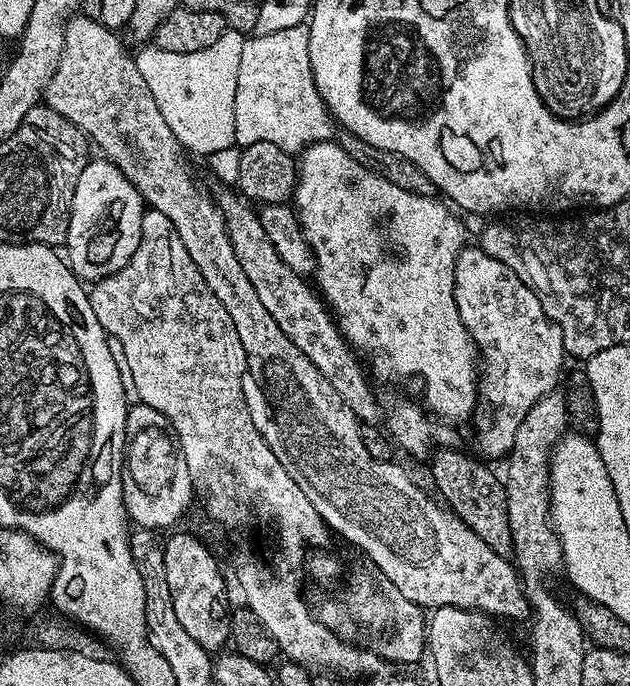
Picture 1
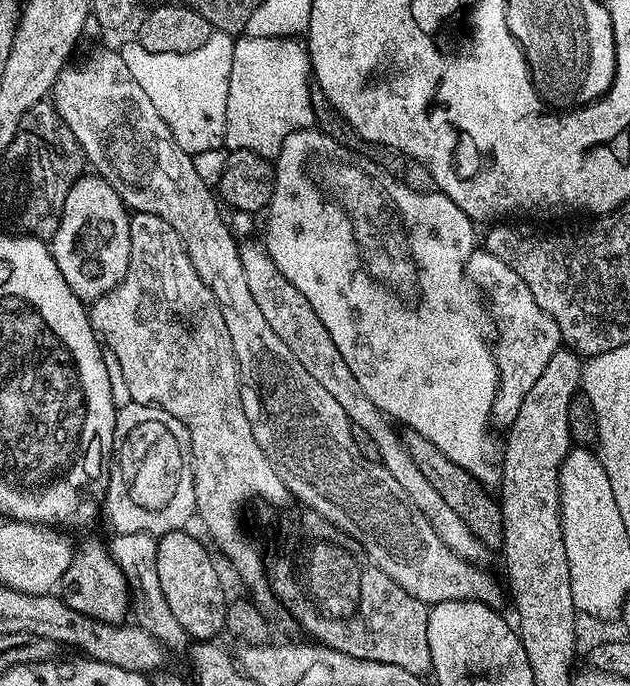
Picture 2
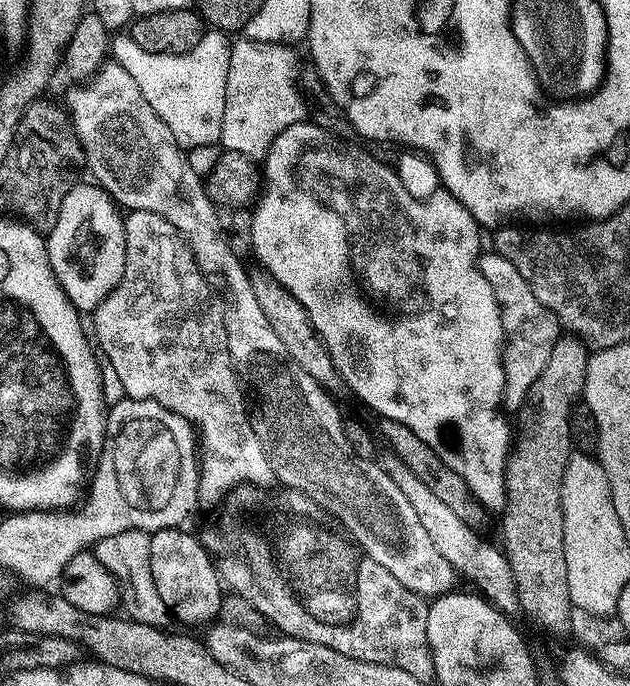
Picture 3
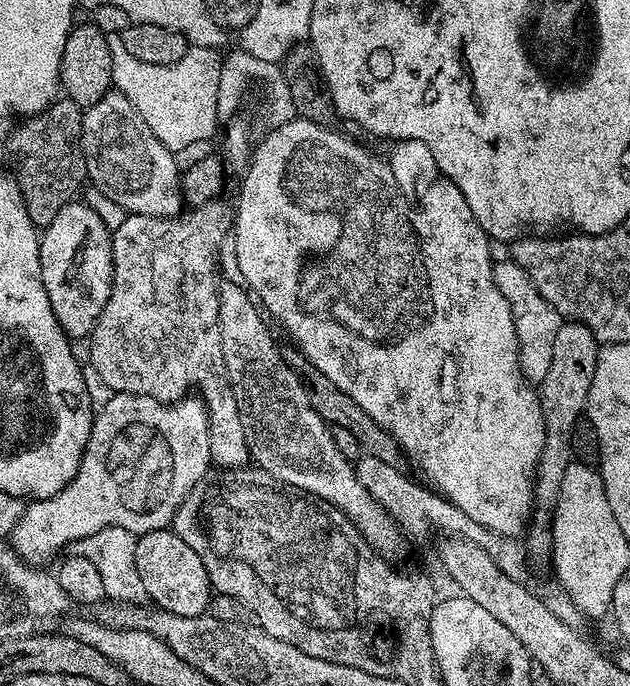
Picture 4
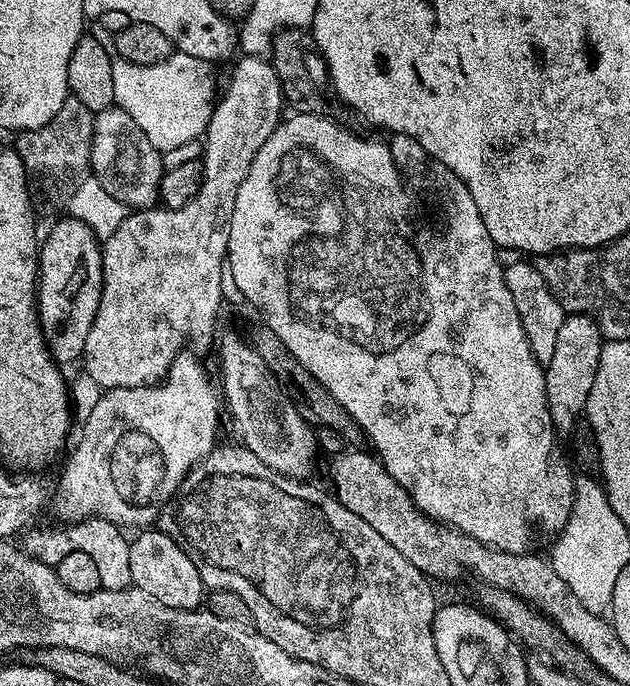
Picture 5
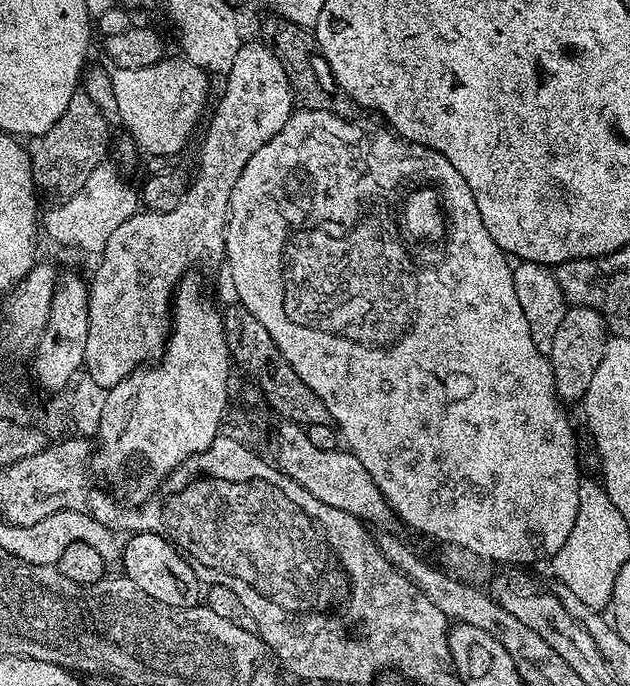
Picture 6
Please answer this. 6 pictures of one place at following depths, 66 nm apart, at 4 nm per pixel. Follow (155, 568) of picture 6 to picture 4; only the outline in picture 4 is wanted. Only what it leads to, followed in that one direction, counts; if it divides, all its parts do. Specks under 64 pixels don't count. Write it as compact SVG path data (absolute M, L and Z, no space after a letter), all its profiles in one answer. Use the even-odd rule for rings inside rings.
M159 528L153 532L145 532L136 542L136 561L138 562L138 574L142 578L144 595L155 607L166 610L170 614L182 614L183 616L203 616L209 611L214 589L210 578L206 574L206 566L202 566L202 558L178 538L178 534L168 528Z

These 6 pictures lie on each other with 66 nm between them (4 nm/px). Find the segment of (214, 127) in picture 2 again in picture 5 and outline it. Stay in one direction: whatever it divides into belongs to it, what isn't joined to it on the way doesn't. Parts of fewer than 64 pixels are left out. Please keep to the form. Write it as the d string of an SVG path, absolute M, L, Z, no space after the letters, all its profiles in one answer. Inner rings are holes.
M176 50L169 60L150 66L126 62L119 58L113 59L112 66L115 107L126 110L126 114L130 114L134 122L138 122L138 130L142 130L142 134L146 134L146 138L150 139L150 146L154 146L162 154L169 154L168 152L175 148L180 148L191 140L199 141L203 137L218 99L218 86L216 90L211 63Z

